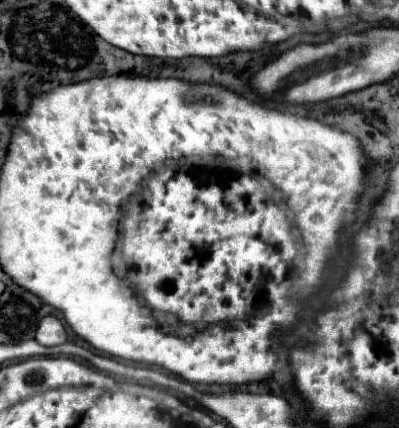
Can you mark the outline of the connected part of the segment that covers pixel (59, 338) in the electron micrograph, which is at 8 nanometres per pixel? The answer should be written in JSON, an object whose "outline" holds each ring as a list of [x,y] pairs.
{"outline":[[[48,315],[42,319],[42,323],[36,331],[36,341],[46,345],[46,347],[62,345],[66,341],[66,329],[54,315]]]}

